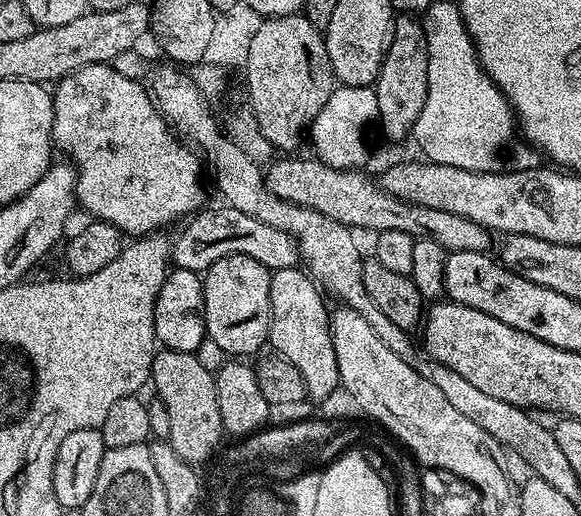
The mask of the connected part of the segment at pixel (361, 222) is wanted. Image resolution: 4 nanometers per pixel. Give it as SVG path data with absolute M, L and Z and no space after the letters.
M274 159L265 172L265 184L279 199L303 208L314 208L319 214L335 222L347 225L348 228L360 230L366 228L370 234L387 230L403 230L414 238L424 238L439 242L446 253L459 250L488 253L491 233L488 228L479 226L459 214L447 214L447 210L431 210L410 204L386 192L380 183L377 184L361 170L332 168L322 160L280 160Z

